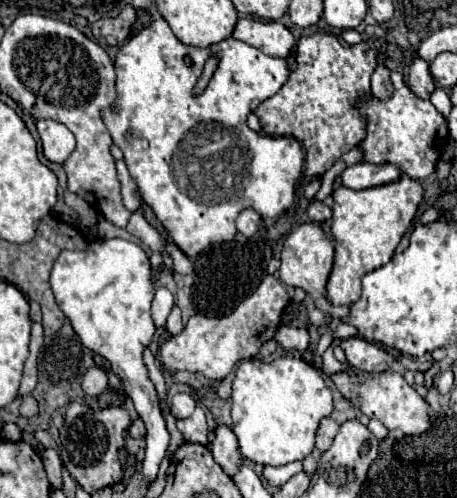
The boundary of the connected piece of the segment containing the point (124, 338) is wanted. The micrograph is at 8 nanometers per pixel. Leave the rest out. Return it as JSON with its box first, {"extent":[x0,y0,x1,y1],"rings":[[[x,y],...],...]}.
{"extent":[51,238,169,482],"rings":[[[121,238],[95,240],[85,252],[63,250],[51,270],[51,288],[59,308],[71,320],[71,326],[81,342],[89,350],[99,352],[111,364],[113,372],[121,378],[129,398],[133,400],[137,414],[145,422],[147,448],[143,476],[153,482],[169,444],[169,432],[165,428],[165,418],[161,416],[155,386],[149,380],[147,366],[143,362],[143,350],[155,334],[155,324],[151,320],[155,286],[147,254],[141,246]]]}

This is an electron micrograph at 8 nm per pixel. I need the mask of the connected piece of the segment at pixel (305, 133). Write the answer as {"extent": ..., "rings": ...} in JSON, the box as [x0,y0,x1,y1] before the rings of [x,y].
{"extent":[257,32,377,176],"rings":[[[327,32],[305,36],[297,44],[297,70],[289,74],[289,80],[281,90],[263,100],[257,108],[257,116],[263,124],[263,132],[271,136],[293,136],[301,142],[305,154],[304,173],[307,176],[323,176],[343,154],[353,149],[365,137],[367,118],[359,114],[357,104],[363,96],[371,96],[371,74],[377,68],[377,56],[367,42],[345,46]]]}

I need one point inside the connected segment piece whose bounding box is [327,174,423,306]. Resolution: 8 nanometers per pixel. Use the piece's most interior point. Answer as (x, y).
(367, 225)

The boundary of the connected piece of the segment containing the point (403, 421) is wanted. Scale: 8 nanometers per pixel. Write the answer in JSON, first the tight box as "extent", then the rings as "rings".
{"extent":[331,372,431,434],"rings":[[[381,372],[381,374],[365,374],[365,376],[351,376],[351,374],[335,374],[331,376],[333,384],[345,396],[351,400],[355,408],[359,408],[369,418],[375,418],[383,422],[389,430],[401,430],[403,434],[423,434],[431,428],[431,416],[429,416],[429,404],[425,398],[421,398],[413,386],[405,382],[401,374],[395,372]]]}

